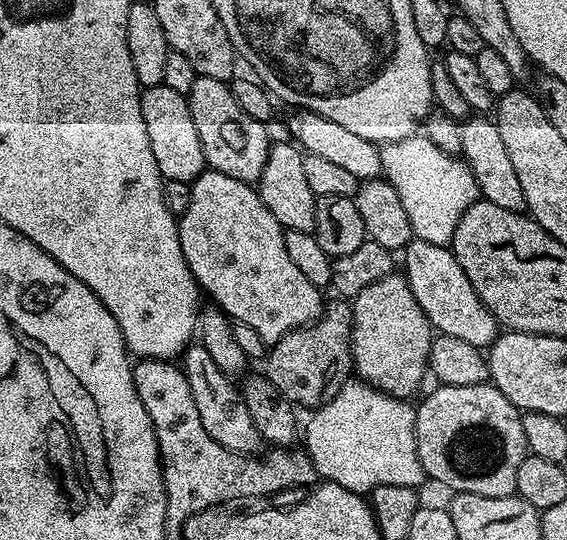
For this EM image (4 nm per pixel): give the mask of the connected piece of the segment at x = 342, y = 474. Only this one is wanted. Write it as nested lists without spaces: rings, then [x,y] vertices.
[[[349,381],[335,397],[309,415],[312,416],[308,419],[308,427],[306,423],[303,428],[302,443],[304,439],[303,446],[321,480],[361,493],[371,493],[378,485],[423,488],[426,476],[416,448],[416,407],[409,400],[396,399],[363,381]]]

